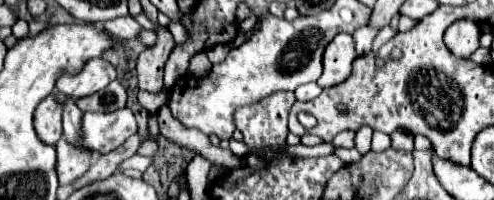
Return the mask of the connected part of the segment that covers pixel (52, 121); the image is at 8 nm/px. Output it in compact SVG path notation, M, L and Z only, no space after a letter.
M48 95L36 107L34 129L38 137L48 145L56 145L56 141L62 137L62 107L54 95Z

